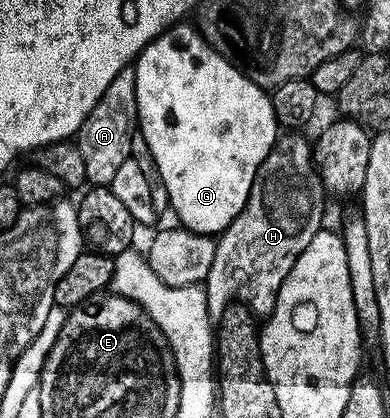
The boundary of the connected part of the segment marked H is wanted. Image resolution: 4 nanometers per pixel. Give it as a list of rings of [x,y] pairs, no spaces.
[[[279,151],[269,155],[268,160],[258,168],[246,205],[216,239],[214,261],[210,264],[210,273],[202,284],[208,302],[208,312],[214,321],[220,320],[224,310],[235,302],[243,303],[253,316],[271,315],[276,304],[276,294],[280,292],[280,286],[286,281],[290,269],[303,251],[308,250],[310,241],[314,241],[321,234],[320,222],[324,219],[326,192],[318,182],[315,170],[296,171],[296,167],[303,165],[303,157],[291,155],[288,151]]]

